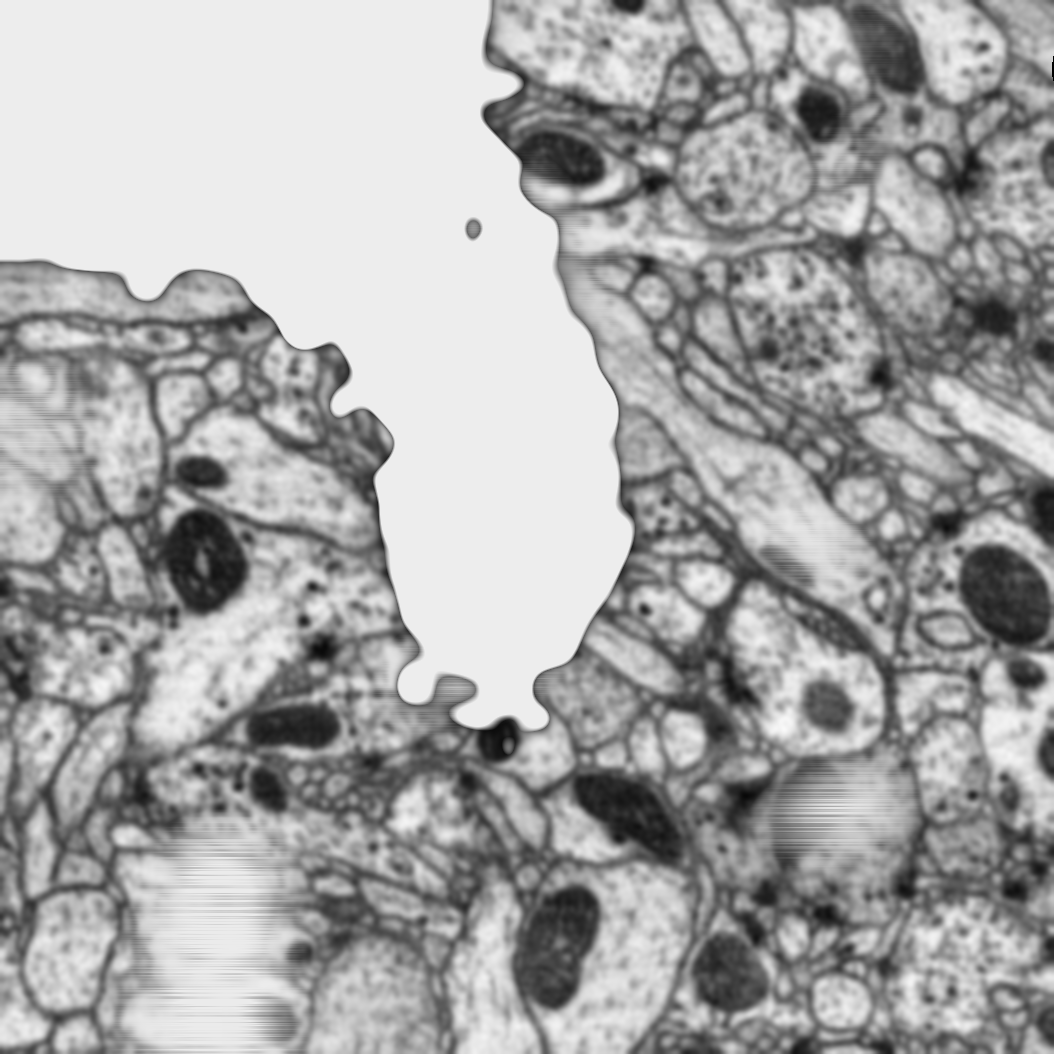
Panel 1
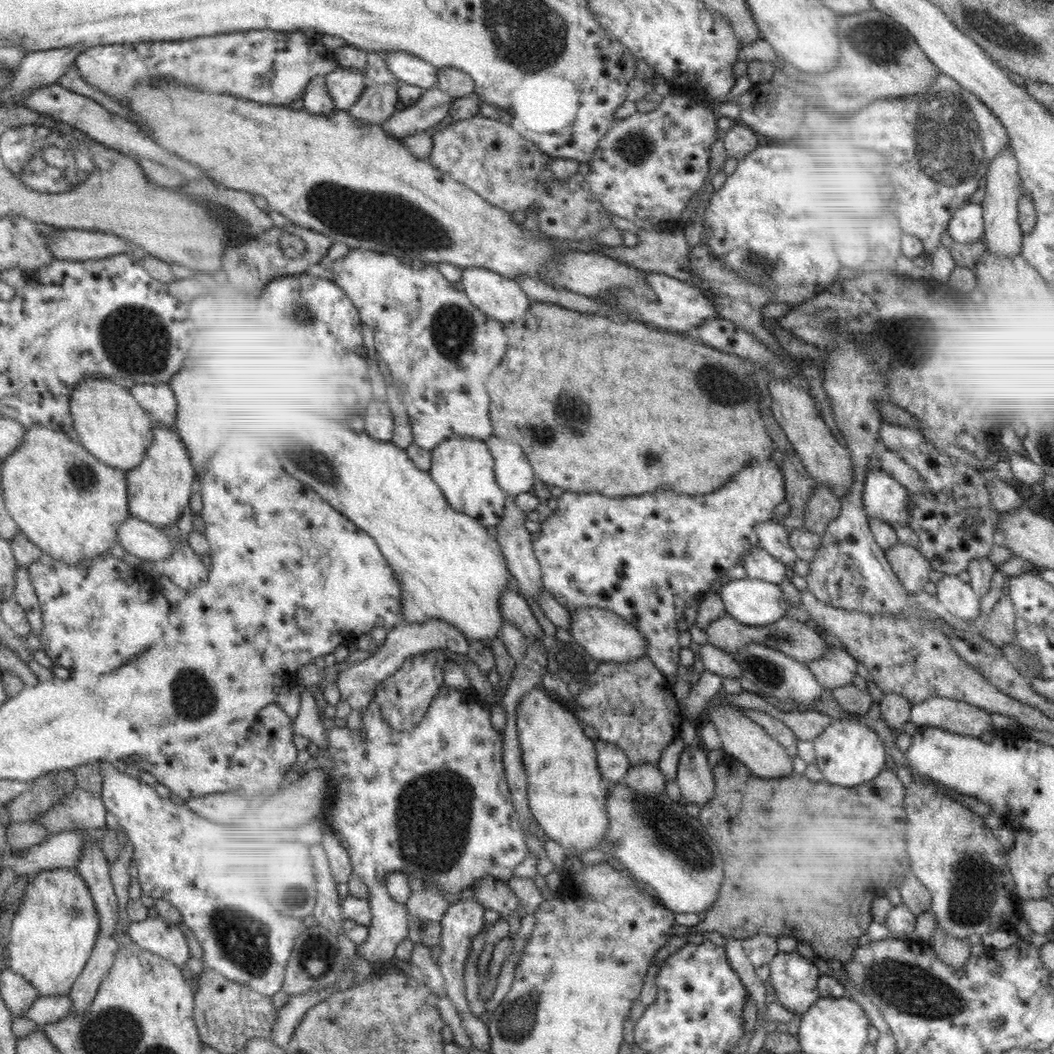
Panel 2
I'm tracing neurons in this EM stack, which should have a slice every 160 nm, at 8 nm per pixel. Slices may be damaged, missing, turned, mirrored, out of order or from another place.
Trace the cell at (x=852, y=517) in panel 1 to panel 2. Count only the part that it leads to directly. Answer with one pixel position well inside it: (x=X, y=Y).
(x=911, y=570)

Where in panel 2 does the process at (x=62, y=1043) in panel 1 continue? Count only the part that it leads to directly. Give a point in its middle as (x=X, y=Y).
(x=19, y=995)

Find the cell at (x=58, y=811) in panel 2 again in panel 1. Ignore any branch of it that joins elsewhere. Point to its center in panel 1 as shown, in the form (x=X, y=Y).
(x=125, y=835)

